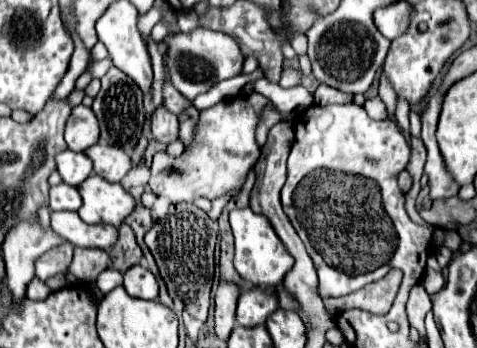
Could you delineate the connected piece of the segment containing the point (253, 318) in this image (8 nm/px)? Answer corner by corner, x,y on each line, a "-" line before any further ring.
252,287
240,293
236,321
244,327
262,325
270,313
278,309
276,287

